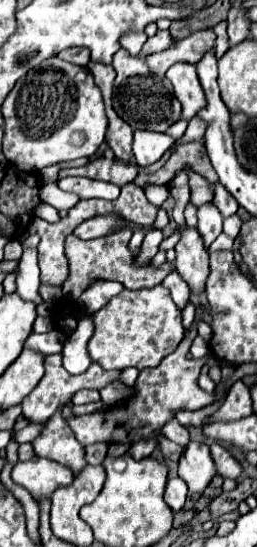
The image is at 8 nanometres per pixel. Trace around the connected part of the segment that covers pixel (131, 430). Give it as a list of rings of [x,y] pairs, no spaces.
[[[197,321],[193,323],[193,329],[181,341],[181,345],[171,355],[167,355],[159,367],[143,369],[139,373],[139,379],[135,383],[137,395],[133,399],[129,399],[127,403],[121,403],[121,405],[115,405],[103,413],[83,415],[83,417],[67,417],[65,421],[69,423],[71,431],[75,433],[75,439],[79,439],[81,445],[93,445],[97,441],[103,441],[103,443],[135,443],[139,439],[159,441],[161,439],[161,427],[169,419],[173,419],[175,411],[179,411],[179,409],[197,411],[197,409],[203,409],[203,407],[215,403],[217,391],[205,393],[197,385],[197,377],[201,373],[201,368],[208,364],[207,357],[198,360],[185,357],[193,337],[197,335],[195,325],[197,325]]]

